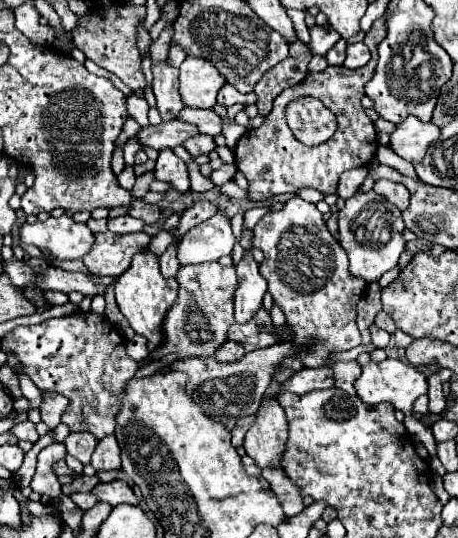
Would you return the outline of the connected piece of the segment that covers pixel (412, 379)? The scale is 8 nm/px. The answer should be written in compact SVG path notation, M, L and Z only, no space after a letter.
M385 359L381 363L367 363L363 365L363 373L361 377L355 381L355 391L357 397L363 403L369 405L379 405L379 403L391 403L395 409L403 411L405 414L404 425L409 434L417 440L421 440L431 457L436 457L436 441L431 433L431 428L422 425L421 421L414 418L412 409L413 403L417 397L427 393L427 379L421 371L417 371L413 365L405 365L399 359Z

